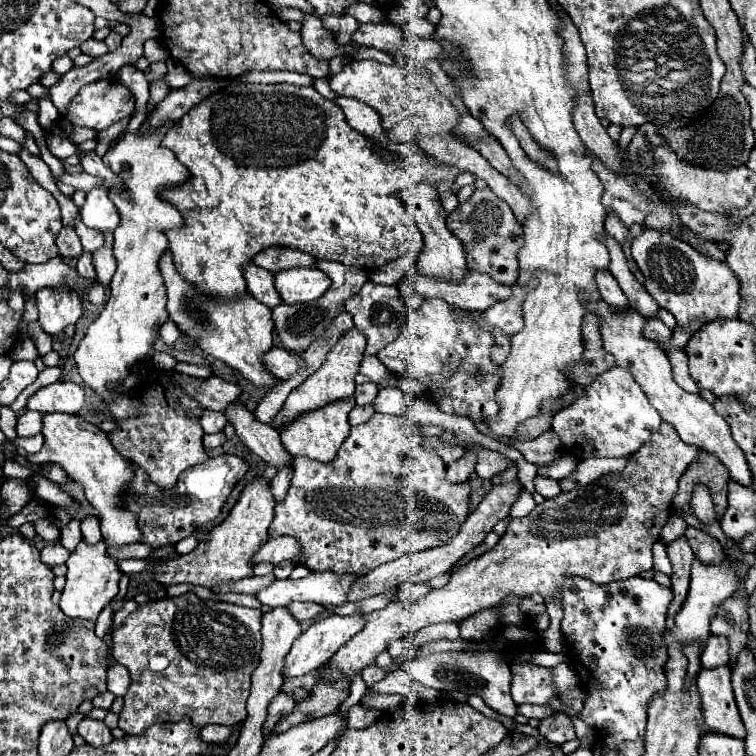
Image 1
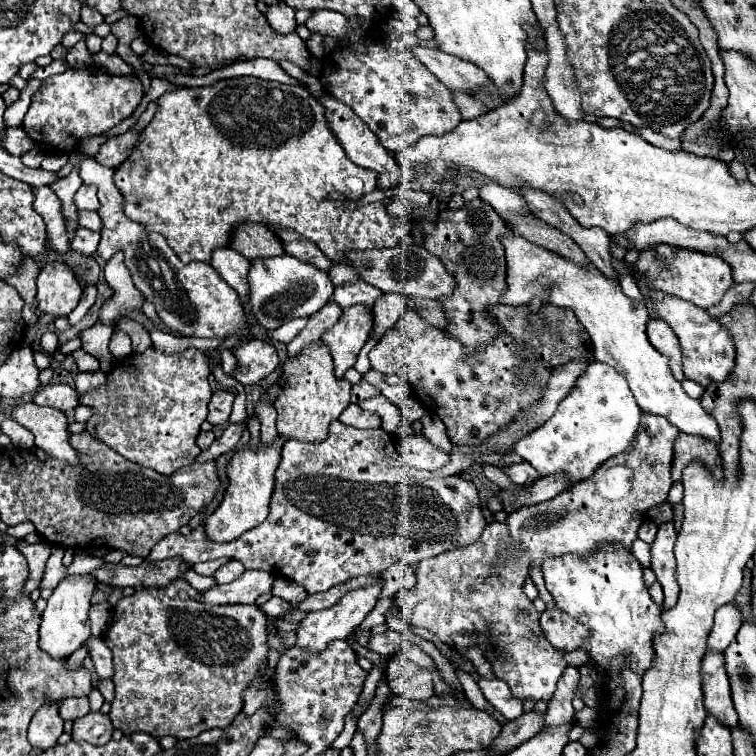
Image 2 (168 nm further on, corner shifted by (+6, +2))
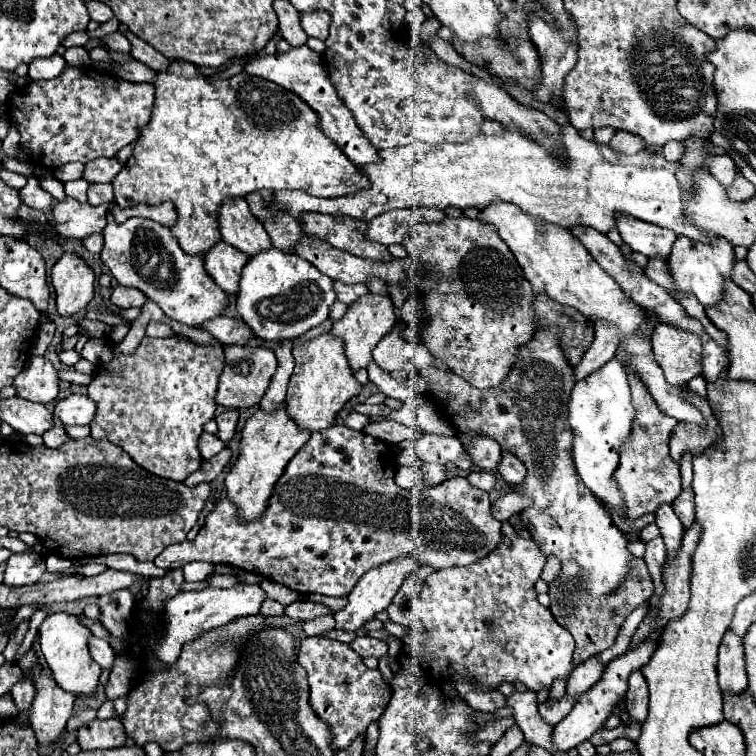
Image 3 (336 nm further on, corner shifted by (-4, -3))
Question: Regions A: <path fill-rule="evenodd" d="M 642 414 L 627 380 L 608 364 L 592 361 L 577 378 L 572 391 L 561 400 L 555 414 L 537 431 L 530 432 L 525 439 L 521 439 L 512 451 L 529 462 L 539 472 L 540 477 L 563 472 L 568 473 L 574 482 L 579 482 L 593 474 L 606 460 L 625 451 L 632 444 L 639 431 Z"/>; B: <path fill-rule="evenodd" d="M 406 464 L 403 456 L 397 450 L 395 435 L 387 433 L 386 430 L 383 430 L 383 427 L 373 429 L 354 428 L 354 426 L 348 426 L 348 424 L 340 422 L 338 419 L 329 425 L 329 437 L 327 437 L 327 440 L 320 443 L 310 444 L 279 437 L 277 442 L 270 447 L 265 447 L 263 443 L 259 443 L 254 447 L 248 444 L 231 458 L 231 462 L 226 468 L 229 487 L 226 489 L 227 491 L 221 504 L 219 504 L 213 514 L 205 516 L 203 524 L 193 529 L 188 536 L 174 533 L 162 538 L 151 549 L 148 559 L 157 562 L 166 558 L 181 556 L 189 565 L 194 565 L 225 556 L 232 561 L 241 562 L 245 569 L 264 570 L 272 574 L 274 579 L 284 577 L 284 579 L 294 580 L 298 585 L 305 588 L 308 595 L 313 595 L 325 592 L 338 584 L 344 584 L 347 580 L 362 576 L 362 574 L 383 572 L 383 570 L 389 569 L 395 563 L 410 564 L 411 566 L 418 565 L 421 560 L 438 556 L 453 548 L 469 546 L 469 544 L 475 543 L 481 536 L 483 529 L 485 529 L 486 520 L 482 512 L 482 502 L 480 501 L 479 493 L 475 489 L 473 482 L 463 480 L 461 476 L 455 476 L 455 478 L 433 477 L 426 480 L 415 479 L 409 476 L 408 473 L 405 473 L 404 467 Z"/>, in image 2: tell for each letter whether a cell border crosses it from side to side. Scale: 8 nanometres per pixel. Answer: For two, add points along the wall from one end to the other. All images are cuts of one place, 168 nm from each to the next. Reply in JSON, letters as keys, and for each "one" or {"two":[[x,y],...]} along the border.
{"A":"one","B":{"two":[[286,440],[281,447],[266,518],[227,542],[211,542],[205,537],[203,524]]}}

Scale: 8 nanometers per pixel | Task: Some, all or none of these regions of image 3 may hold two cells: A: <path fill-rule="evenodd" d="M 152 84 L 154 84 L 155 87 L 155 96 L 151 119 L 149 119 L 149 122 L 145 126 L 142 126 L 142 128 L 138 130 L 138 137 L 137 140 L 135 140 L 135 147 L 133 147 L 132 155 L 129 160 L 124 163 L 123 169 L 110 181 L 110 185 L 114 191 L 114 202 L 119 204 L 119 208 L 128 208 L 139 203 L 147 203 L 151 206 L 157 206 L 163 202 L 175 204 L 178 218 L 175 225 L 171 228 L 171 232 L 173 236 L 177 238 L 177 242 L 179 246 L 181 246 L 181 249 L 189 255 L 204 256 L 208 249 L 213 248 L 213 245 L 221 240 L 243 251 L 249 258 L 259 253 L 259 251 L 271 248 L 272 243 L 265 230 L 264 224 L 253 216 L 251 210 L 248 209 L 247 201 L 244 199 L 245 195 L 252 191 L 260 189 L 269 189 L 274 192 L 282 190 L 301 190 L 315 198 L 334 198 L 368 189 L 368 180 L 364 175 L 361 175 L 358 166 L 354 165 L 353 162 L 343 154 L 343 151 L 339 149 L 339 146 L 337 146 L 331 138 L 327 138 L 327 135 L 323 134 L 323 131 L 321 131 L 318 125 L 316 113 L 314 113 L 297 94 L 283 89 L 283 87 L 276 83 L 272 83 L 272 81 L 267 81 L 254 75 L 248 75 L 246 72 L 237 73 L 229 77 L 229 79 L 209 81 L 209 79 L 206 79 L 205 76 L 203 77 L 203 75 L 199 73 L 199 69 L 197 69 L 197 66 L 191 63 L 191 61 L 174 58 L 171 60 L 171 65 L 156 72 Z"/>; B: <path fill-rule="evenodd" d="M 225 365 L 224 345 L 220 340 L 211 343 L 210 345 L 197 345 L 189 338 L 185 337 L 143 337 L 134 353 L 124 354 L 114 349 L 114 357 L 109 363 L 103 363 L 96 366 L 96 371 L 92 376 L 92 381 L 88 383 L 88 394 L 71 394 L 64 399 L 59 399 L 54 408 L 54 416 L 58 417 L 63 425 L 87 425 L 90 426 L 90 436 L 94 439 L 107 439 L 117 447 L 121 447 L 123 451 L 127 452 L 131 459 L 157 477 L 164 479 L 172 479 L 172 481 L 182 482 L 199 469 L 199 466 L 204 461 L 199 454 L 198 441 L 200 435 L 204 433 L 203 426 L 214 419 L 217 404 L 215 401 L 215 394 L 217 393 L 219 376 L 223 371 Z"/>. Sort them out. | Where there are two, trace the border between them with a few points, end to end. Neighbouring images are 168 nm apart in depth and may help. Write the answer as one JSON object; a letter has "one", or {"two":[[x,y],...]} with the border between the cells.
{"A":{"two":[[243,198],[240,196],[227,197],[218,207],[216,219],[219,235],[222,239]]},"B":{"two":[[88,394],[95,403],[94,417],[89,423],[90,425]]}}

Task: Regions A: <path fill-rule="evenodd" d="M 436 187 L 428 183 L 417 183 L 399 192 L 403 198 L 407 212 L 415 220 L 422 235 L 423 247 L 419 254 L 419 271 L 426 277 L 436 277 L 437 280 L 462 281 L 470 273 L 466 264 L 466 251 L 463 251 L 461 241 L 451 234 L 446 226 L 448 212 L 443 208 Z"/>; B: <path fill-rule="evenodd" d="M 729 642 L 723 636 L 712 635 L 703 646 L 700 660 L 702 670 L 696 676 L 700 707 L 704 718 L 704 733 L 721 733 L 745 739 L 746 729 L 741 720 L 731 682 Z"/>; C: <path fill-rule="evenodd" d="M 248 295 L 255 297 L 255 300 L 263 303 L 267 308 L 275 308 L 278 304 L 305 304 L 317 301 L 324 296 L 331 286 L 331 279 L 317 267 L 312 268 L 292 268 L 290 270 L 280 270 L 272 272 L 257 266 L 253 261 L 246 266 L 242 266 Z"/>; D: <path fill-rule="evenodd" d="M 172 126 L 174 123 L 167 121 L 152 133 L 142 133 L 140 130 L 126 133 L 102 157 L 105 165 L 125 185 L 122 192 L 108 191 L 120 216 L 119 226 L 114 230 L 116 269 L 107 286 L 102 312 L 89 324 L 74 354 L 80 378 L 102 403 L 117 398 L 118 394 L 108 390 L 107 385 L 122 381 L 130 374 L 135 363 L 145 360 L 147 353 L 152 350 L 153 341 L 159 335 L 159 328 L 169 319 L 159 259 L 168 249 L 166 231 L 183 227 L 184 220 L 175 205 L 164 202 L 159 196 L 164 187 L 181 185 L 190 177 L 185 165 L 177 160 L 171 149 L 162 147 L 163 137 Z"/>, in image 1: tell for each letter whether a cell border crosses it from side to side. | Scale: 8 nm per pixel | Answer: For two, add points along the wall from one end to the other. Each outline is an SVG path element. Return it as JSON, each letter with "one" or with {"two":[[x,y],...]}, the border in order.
{"A":"one","B":{"two":[[729,665],[715,666],[702,668]]},"C":{"two":[[274,275],[273,287],[282,302]]},"D":"one"}

